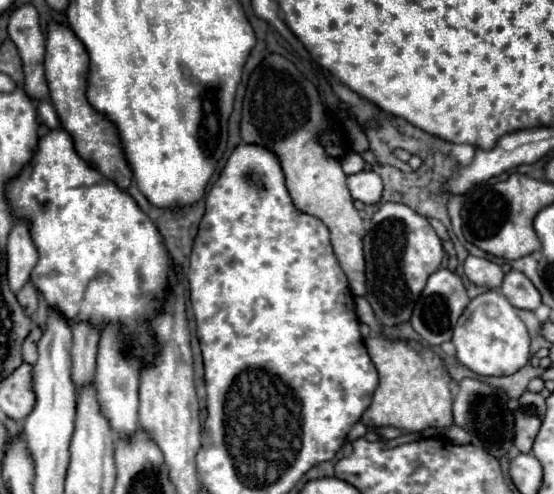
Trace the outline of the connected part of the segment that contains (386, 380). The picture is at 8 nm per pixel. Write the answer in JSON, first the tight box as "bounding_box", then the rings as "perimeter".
{"bounding_box":[362,336,452,432],"perimeter":[[[370,336],[364,344],[376,364],[380,374],[380,386],[374,392],[370,408],[362,416],[362,424],[382,428],[394,426],[406,432],[420,432],[424,428],[452,428],[452,392],[450,392],[450,372],[444,368],[442,358],[436,354],[432,362],[426,362],[418,352],[418,346],[412,346],[406,340],[388,342],[380,336]]]}

